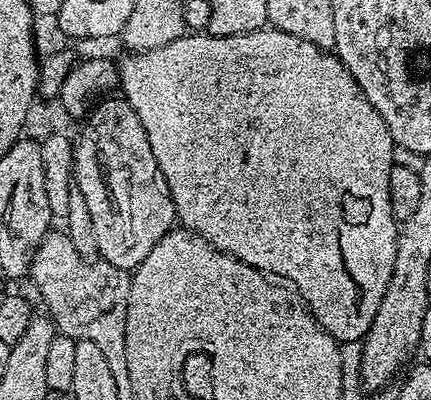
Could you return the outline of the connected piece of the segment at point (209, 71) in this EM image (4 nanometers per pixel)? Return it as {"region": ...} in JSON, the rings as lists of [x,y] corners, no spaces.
{"region":[[[275,28],[217,38],[207,32],[192,32],[162,48],[132,52],[127,56],[129,58],[118,66],[118,86],[124,89],[123,101],[132,107],[142,128],[146,128],[156,169],[176,209],[176,222],[183,229],[195,232],[218,252],[250,264],[250,268],[265,276],[283,280],[308,307],[316,323],[337,342],[360,342],[386,292],[396,255],[398,222],[392,217],[392,205],[388,203],[388,173],[394,165],[394,143],[382,116],[378,116],[370,100],[366,100],[343,61],[335,53],[319,50],[310,40]]]}

